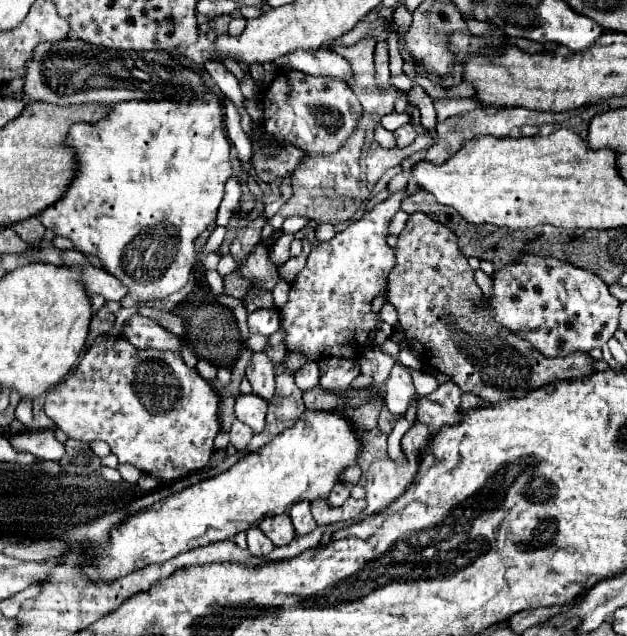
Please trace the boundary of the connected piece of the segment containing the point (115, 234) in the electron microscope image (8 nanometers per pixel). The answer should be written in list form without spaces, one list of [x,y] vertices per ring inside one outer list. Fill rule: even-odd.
[[[207,92],[203,98],[197,94],[191,100],[171,100],[171,102],[169,100],[163,100],[163,102],[123,102],[123,104],[117,104],[97,124],[73,124],[65,142],[67,142],[67,148],[71,148],[75,152],[75,176],[69,182],[67,192],[55,204],[51,204],[49,208],[45,208],[39,214],[43,226],[47,230],[53,230],[57,236],[69,238],[79,252],[85,252],[85,254],[99,258],[103,264],[103,270],[107,270],[117,280],[121,280],[121,284],[127,288],[127,296],[121,300],[123,308],[143,306],[147,302],[163,300],[163,298],[179,292],[189,282],[191,270],[197,262],[197,254],[213,252],[211,248],[197,248],[195,240],[203,230],[207,230],[211,224],[215,224],[217,210],[219,210],[219,204],[223,200],[223,186],[225,186],[227,178],[231,178],[231,164],[229,164],[231,146],[229,146],[227,132],[223,126],[223,106],[221,106],[217,94]]]

